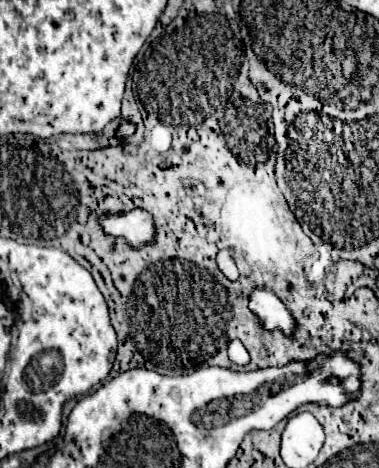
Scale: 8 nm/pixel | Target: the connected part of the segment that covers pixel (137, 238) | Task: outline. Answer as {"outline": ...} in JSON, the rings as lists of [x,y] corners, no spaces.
{"outline":[[[134,209],[122,215],[102,217],[102,227],[110,235],[124,237],[132,247],[140,247],[150,243],[154,237],[154,219],[144,209]]]}

